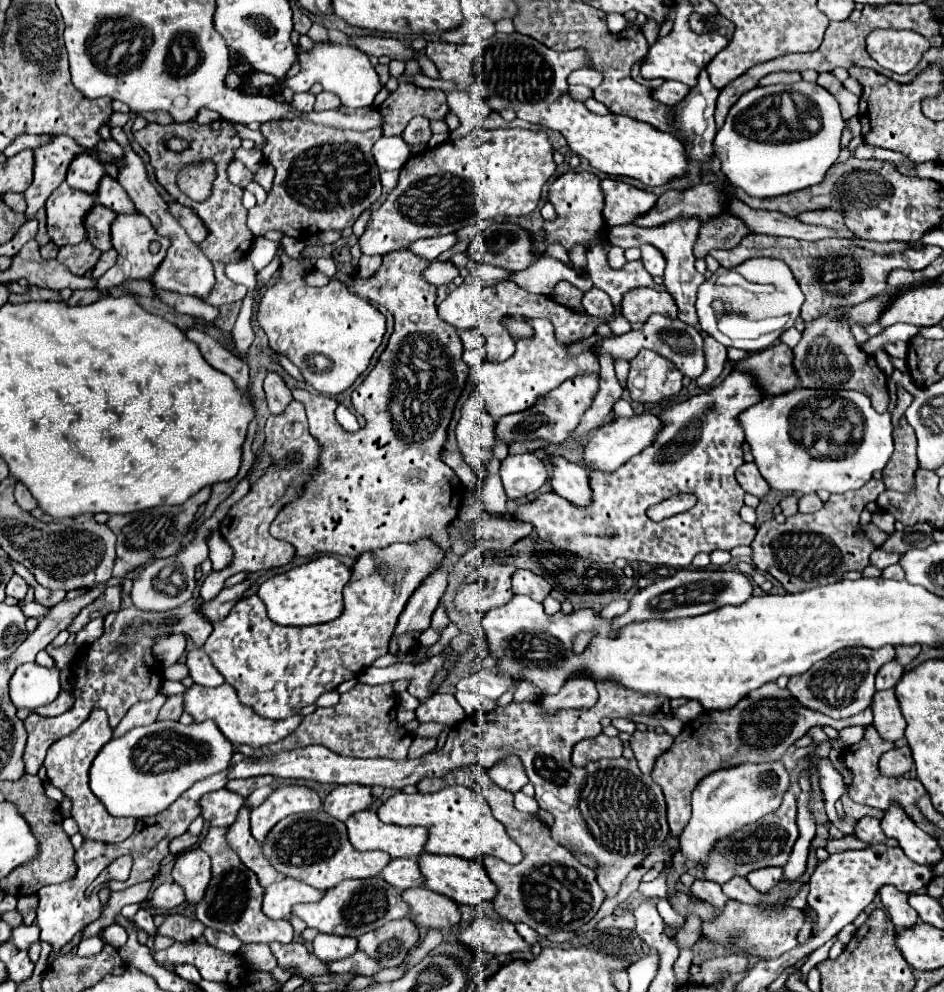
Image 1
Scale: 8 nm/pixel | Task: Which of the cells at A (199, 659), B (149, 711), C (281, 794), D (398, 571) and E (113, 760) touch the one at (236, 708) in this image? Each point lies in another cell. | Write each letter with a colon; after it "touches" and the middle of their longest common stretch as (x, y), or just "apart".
A: touches (208, 686)
B: apart
C: apart
D: touches (253, 708)
E: touches (217, 728)

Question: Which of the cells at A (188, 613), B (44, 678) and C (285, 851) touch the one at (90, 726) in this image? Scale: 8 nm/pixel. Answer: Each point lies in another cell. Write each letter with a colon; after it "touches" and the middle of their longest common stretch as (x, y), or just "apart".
A: touches (77, 728)
B: apart
C: apart

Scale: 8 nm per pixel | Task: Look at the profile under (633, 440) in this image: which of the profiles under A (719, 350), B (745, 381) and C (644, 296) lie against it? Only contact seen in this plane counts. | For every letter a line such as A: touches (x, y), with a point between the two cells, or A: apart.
A: apart
B: touches (638, 452)
C: apart

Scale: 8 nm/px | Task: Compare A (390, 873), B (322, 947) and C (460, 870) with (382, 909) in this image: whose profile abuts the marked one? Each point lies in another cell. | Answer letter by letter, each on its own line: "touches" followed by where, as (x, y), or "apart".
A: touches (389, 884)
B: touches (337, 934)
C: apart

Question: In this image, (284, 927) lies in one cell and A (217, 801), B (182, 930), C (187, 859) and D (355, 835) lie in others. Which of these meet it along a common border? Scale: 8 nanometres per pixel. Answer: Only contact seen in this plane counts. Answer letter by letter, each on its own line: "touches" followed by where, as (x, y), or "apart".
A: touches (219, 826)
B: touches (200, 921)
C: touches (210, 871)
D: apart

